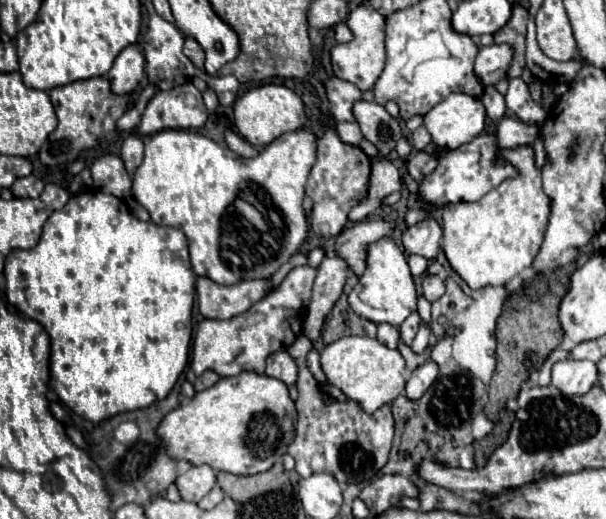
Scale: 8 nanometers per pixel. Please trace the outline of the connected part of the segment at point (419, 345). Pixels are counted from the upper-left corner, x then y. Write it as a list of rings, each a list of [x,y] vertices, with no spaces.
[[[422,324],[422,330],[418,330],[418,334],[416,334],[416,338],[414,338],[414,342],[412,342],[410,348],[416,354],[422,354],[428,348],[428,344],[430,344],[430,328],[426,324]]]

